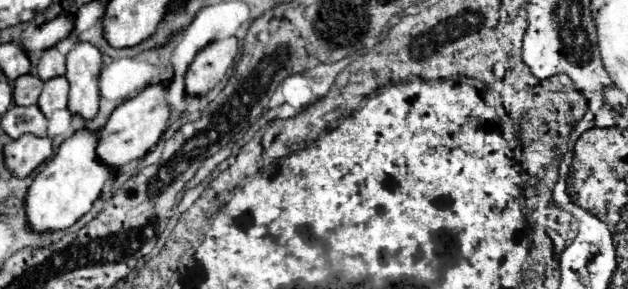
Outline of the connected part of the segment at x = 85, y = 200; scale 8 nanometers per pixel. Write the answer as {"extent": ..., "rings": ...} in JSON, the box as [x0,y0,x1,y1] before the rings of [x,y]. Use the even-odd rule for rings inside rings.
{"extent":[26,129,112,231],"rings":[[[80,129],[72,137],[68,137],[58,155],[46,163],[46,167],[32,181],[26,195],[26,215],[28,225],[34,231],[54,231],[68,229],[74,225],[84,213],[90,211],[92,203],[100,197],[104,183],[112,175],[112,167],[104,165],[96,153],[96,145],[100,143],[100,133],[90,129]]]}

